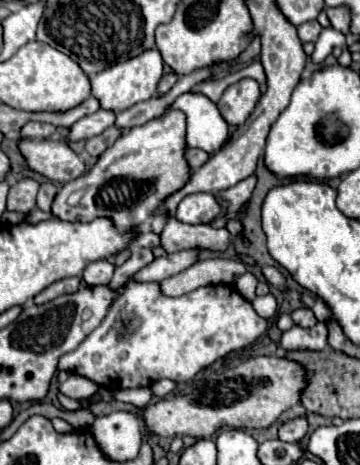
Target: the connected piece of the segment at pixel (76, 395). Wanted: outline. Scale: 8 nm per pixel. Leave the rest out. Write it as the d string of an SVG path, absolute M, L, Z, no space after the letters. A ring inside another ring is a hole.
M70 374L68 380L64 384L60 384L62 388L62 394L74 398L74 400L90 400L96 392L98 392L98 386L84 378L84 376L78 376L78 374Z

